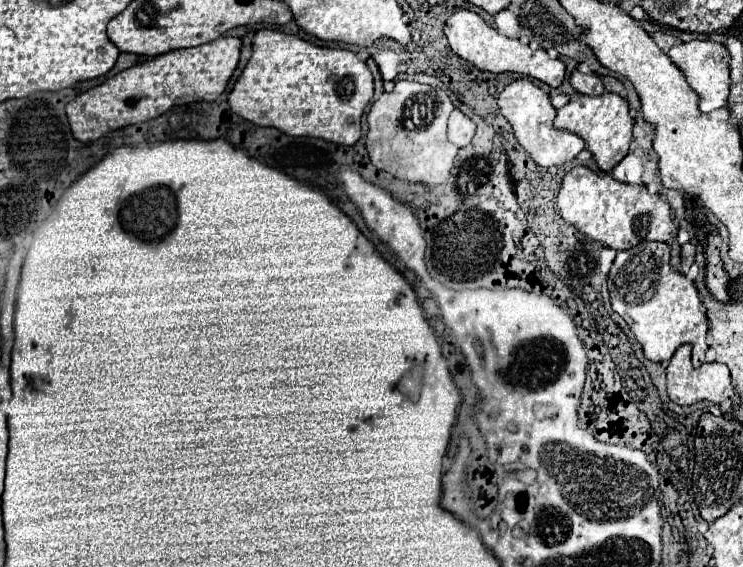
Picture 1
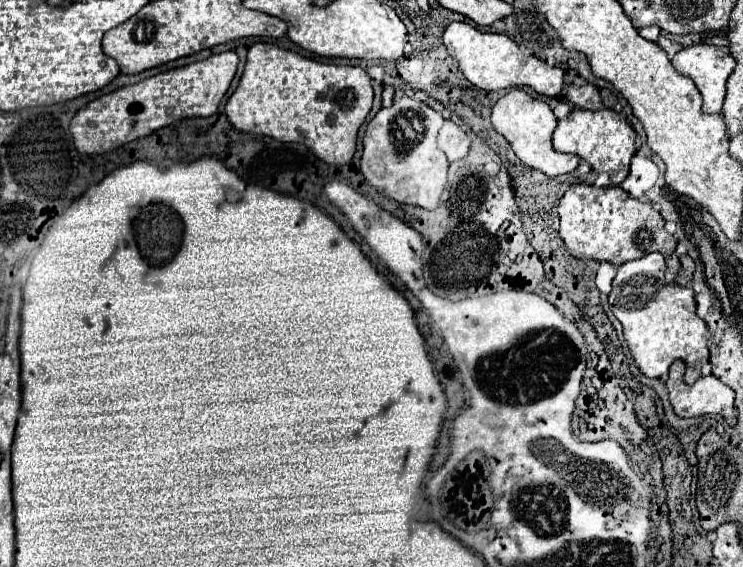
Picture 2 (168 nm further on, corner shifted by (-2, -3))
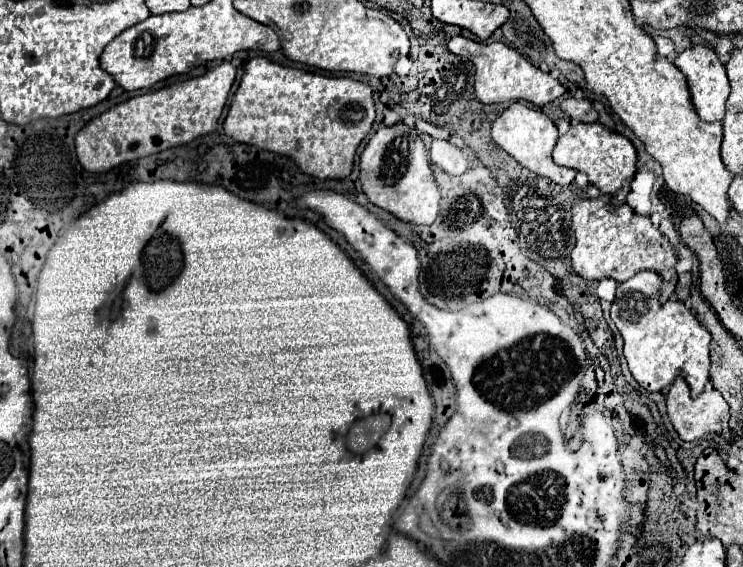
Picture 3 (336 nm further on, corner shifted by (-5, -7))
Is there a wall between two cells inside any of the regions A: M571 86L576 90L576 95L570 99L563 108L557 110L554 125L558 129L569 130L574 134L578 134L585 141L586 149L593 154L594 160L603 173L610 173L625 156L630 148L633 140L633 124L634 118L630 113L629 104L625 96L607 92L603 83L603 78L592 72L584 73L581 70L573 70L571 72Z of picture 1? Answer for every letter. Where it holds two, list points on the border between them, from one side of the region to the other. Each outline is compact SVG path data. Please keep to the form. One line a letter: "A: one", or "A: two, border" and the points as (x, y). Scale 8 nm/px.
A: two, border (606, 91), (598, 95), (576, 94)

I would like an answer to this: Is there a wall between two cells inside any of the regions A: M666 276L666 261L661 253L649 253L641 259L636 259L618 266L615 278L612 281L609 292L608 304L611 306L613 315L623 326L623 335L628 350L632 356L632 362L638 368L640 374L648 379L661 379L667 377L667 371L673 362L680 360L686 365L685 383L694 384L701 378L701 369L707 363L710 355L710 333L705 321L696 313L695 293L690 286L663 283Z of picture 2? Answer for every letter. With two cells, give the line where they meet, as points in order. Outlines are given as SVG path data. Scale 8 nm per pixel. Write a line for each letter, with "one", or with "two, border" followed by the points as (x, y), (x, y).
A: one

